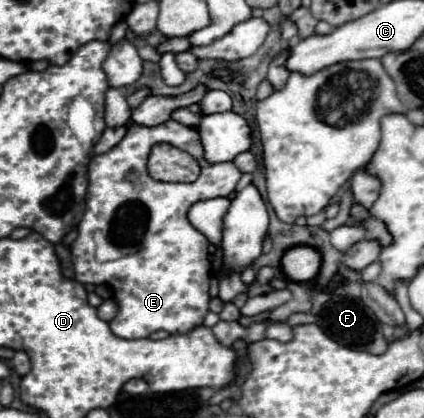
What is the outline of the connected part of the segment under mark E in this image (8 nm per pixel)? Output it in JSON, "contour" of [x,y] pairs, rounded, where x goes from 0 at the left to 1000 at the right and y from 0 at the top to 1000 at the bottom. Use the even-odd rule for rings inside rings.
{"contour":[[[408,282],[389,287],[375,301],[337,301],[337,297],[309,297],[295,330],[267,349],[248,368],[224,368],[210,392],[210,459],[200,478],[196,522],[186,531],[186,569],[167,589],[172,612],[172,641],[177,641],[177,670],[191,679],[257,679],[271,699],[271,713],[281,722],[276,756],[257,770],[267,799],[285,809],[342,809],[366,789],[394,789],[399,799],[441,799],[455,785],[479,775],[479,761],[493,746],[493,670],[498,670],[498,627],[493,603],[483,584],[483,565],[450,541],[441,526],[441,502],[469,483],[517,469],[545,469],[559,435],[568,426],[564,402],[550,388],[521,388],[521,392],[493,392],[479,373],[479,349],[469,340],[469,316],[460,306],[432,301],[413,292]],[[366,344],[413,344],[427,359],[441,359],[460,373],[460,383],[474,397],[474,416],[450,440],[403,440],[403,435],[370,435],[347,416],[347,378]],[[238,550],[252,560],[257,574],[271,584],[300,589],[309,603],[281,622],[267,627],[229,627],[224,622],[224,579],[219,555]]]}

